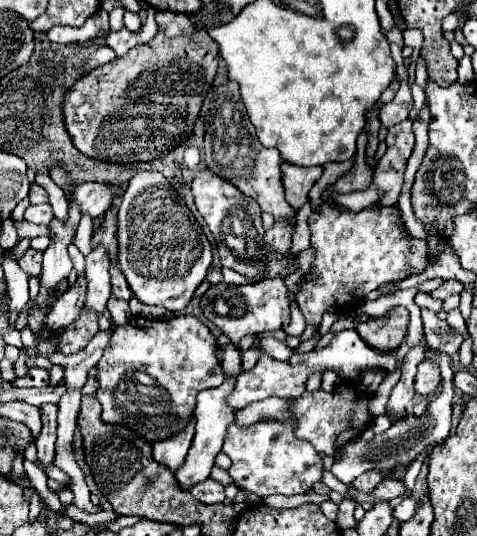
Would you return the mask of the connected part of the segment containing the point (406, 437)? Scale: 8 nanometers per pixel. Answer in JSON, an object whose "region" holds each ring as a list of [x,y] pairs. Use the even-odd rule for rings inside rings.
{"region":[[[429,350],[427,358],[441,362],[439,364],[441,366],[441,376],[443,376],[441,394],[433,402],[429,402],[427,412],[421,418],[419,416],[405,416],[401,420],[395,420],[389,430],[385,430],[383,434],[377,434],[369,442],[365,442],[359,436],[353,442],[345,444],[345,450],[341,450],[341,454],[337,454],[337,458],[333,462],[333,468],[331,468],[333,476],[339,482],[349,486],[363,472],[377,470],[381,476],[385,476],[385,474],[389,474],[389,470],[393,470],[393,466],[409,466],[425,448],[429,448],[431,444],[439,444],[439,442],[443,442],[449,436],[449,430],[451,430],[451,406],[453,406],[451,358],[447,354],[437,354],[433,350]]]}

